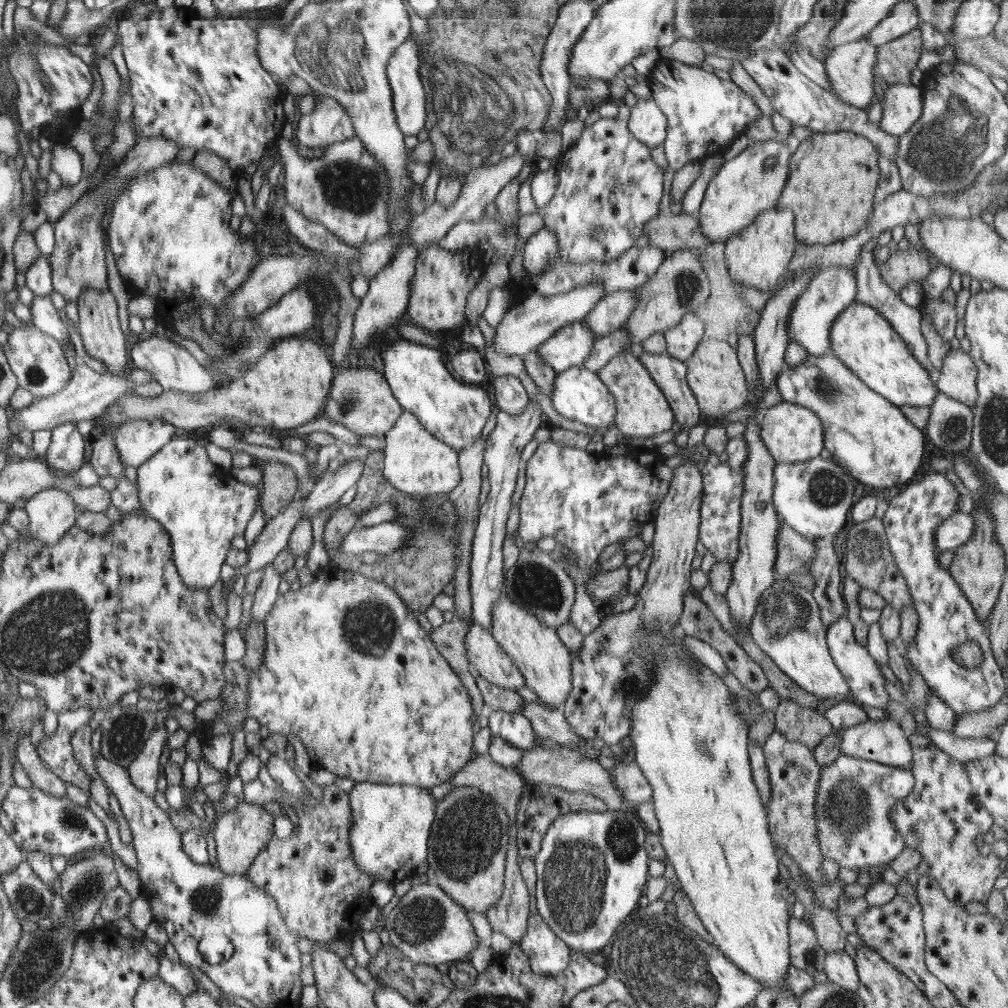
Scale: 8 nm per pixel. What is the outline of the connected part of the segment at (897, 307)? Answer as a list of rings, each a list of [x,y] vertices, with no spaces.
[[[876,239],[867,242],[862,246],[860,254],[860,263],[855,267],[856,272],[856,298],[855,302],[858,304],[864,304],[876,309],[884,318],[888,319],[892,328],[896,330],[896,333],[906,341],[906,345],[910,347],[912,355],[916,357],[918,364],[924,365],[928,369],[930,379],[936,380],[937,369],[930,363],[928,359],[928,346],[926,346],[926,340],[924,340],[921,332],[921,310],[920,307],[910,306],[900,298],[899,292],[892,290],[883,278],[880,278],[880,272],[878,271],[878,264],[873,260],[874,254],[872,249],[876,247]]]

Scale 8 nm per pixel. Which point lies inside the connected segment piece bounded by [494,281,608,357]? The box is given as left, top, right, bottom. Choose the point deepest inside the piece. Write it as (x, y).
(524, 328)

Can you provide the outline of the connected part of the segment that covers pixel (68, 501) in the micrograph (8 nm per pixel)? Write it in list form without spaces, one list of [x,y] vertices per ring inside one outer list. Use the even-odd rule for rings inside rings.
[[[56,488],[42,490],[34,494],[24,508],[29,519],[28,527],[20,531],[20,541],[26,541],[28,538],[35,539],[44,545],[56,545],[62,539],[66,532],[70,531],[70,526],[74,524],[76,512],[74,512],[74,500],[70,492],[62,491]]]

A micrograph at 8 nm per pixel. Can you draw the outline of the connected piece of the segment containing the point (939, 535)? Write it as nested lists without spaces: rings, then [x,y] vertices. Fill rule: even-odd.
[[[954,513],[934,530],[933,544],[938,554],[953,551],[969,542],[974,533],[974,517],[971,514]]]

